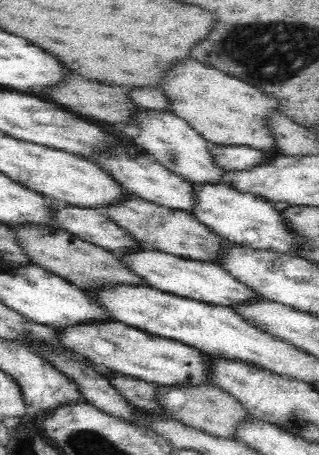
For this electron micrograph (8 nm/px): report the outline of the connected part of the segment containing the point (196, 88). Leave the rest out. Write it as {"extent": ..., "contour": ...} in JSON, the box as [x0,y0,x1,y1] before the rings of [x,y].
{"extent":[158,58,281,151],"contour":[[[188,58],[172,66],[172,72],[164,76],[162,86],[158,89],[168,97],[168,111],[187,121],[209,144],[249,146],[261,151],[275,144],[274,133],[270,129],[270,116],[280,112],[281,105],[275,97],[247,81],[238,80]]]}

